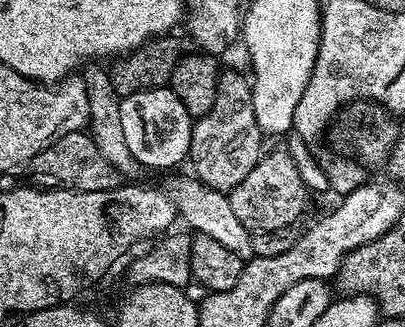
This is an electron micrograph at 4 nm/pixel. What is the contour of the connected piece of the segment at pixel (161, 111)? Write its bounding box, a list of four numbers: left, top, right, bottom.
[120,85,195,170]

